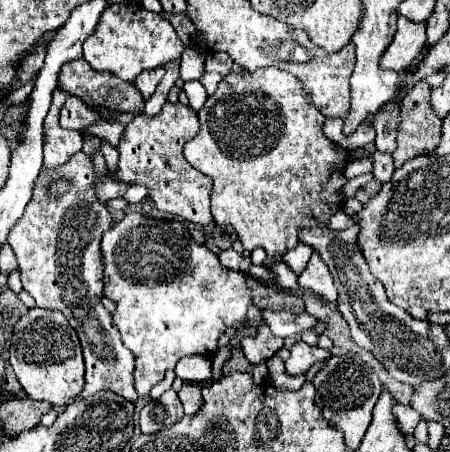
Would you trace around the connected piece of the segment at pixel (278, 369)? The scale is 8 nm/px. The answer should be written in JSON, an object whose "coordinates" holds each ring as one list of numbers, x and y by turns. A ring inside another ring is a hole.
{"coordinates":[[274,356,267,361,268,365,268,381,272,386,279,388,287,388,287,390,299,390,305,382,305,374,297,374,291,376,285,370,284,361]]}

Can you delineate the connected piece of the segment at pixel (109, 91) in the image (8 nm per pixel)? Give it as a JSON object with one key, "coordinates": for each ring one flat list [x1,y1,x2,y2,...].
{"coordinates":[[83,58,67,62,61,68,57,88,67,92,67,94,79,96,91,108,101,106,101,108,109,108,109,110,115,110,115,112,141,112,141,106,143,106,143,98,141,98,141,94,139,94,139,90,135,88,133,82,119,80,117,76,113,76,109,72,91,70,91,66]]}

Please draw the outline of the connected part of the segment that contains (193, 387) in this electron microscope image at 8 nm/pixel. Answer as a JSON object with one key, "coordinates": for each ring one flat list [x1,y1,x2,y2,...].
{"coordinates":[[183,382,181,390,179,390,179,400,183,402,183,410,187,416,193,416,201,406,203,406,203,398,201,398,201,388,193,382]]}

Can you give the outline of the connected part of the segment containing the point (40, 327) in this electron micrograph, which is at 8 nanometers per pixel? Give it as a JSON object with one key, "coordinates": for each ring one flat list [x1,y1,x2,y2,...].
{"coordinates":[[31,308,13,330,9,362,15,370,15,376,29,398,45,400,51,406,67,406,83,388,83,354,77,332,69,326,59,310]]}

